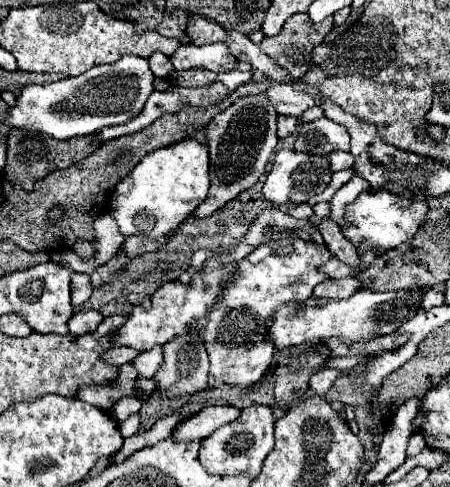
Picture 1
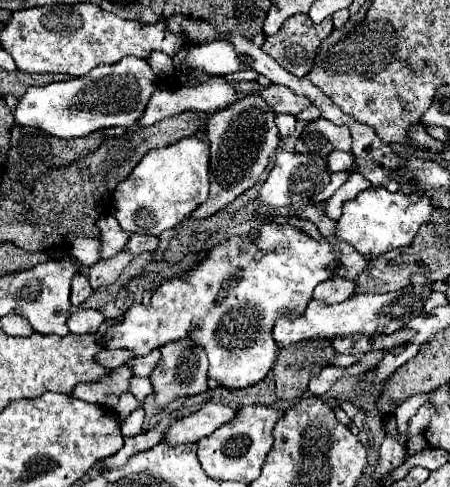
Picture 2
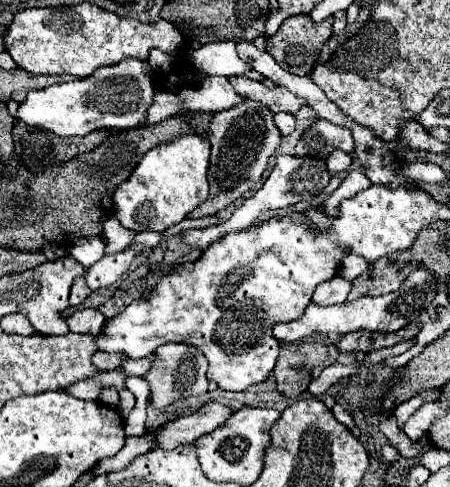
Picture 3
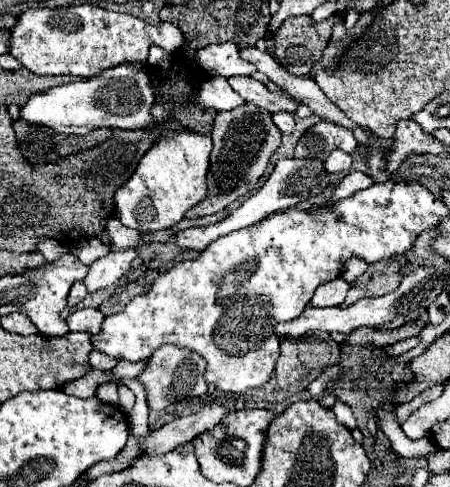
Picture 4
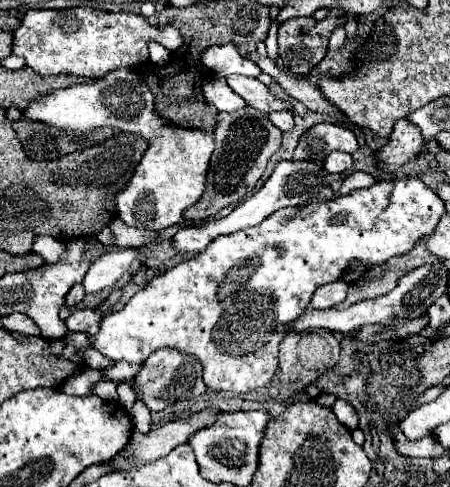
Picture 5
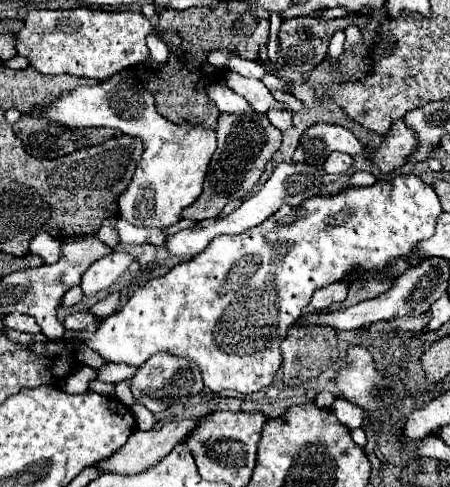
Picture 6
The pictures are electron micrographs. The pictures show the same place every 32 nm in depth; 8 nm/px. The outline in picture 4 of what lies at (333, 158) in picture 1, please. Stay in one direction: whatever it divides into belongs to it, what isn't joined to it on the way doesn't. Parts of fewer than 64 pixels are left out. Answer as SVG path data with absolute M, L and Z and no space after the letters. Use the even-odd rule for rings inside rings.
M334 150L326 158L326 170L328 172L344 172L344 170L350 170L350 166L352 166L352 156L342 152L342 150Z

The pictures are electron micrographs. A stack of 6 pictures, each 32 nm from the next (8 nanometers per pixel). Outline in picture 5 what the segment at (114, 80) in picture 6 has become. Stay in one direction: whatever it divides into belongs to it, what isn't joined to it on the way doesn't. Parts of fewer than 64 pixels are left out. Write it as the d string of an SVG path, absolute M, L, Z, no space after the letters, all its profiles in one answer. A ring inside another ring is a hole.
M118 68L100 80L58 88L50 92L50 96L36 98L22 110L22 116L50 124L62 132L88 132L100 126L110 126L142 134L150 146L126 188L116 194L116 210L118 218L128 226L162 230L180 224L186 208L202 198L208 162L214 150L214 134L170 126L154 112L158 114L148 86L140 78L134 78L128 68Z

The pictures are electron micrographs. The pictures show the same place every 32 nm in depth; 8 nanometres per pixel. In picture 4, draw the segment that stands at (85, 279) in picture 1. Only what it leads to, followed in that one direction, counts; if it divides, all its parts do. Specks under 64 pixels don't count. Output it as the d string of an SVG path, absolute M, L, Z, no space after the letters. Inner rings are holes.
M76 282L76 284L72 286L72 290L70 290L70 296L68 296L68 306L70 306L70 308L78 306L78 304L84 300L84 296L86 296L86 294L88 294L86 286L84 286L82 282Z

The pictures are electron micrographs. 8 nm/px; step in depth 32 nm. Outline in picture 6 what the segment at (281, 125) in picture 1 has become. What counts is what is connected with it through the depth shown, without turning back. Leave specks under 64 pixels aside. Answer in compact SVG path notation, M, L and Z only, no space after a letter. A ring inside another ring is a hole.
M270 110L266 116L282 132L292 128L292 112L290 110Z

